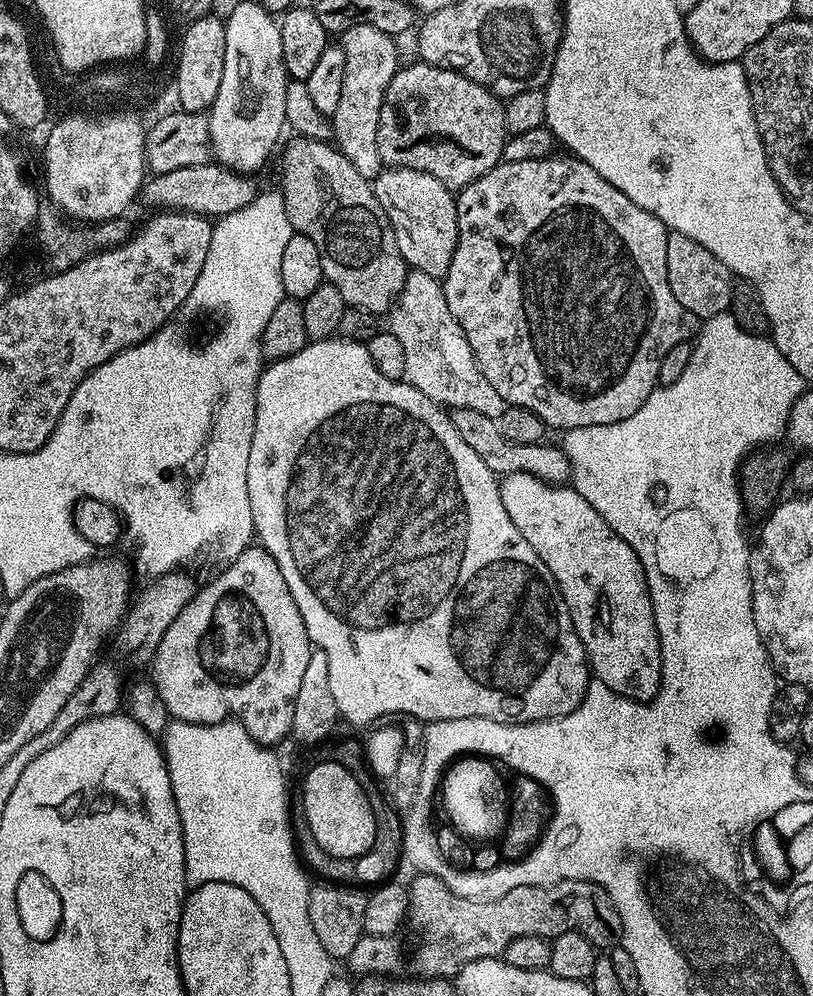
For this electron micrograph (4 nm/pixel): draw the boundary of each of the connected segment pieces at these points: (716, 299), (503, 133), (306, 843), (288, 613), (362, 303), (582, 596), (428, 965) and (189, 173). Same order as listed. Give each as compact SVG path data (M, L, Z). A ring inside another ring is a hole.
M669 231L666 242L666 274L670 282L670 290L674 290L674 298L678 298L678 302L682 302L682 306L686 310L690 310L690 314L694 314L698 318L707 318L731 309L734 274L725 264L718 262L718 258L714 258L714 254L710 254L710 250L706 250L706 246L698 246L698 242L694 242L694 238Z
M415 63L405 68L404 65L397 67L386 90L378 122L378 154L382 154L382 162L389 168L422 170L434 174L434 178L448 188L462 189L503 161L504 142L509 135L504 121L504 104L490 89L466 78L451 66L439 68L433 64Z
M373 803L372 809L374 810L374 818L376 819L374 846L370 846L370 850L366 850L366 854L356 856L353 860L339 860L338 857L331 856L329 852L322 850L318 846L314 834L308 827L297 827L294 832L294 843L299 855L302 857L303 863L307 865L313 873L316 871L317 874L320 875L317 877L323 878L328 882L349 886L365 886L364 884L379 886L385 883L385 881L391 877L388 875L390 875L399 864L402 864L404 854L404 825L402 823L402 816L399 811L396 813L395 810L391 808L391 806L393 807L391 803L388 804Z
M249 546L227 567L204 589L201 587L178 618L174 618L150 661L150 680L172 720L187 724L220 724L233 719L259 744L276 746L292 731L294 702L314 645L308 639L294 598L290 598L286 578L282 578L282 570L278 570L278 562L274 562L269 552L259 546Z
M296 136L284 148L278 190L284 195L286 218L290 218L293 233L310 238L310 242L318 246L324 279L338 286L338 294L342 294L345 305L360 312L387 313L396 303L410 269L398 250L398 242L394 242L394 230L374 194L369 177L358 174L331 143Z
M515 472L500 480L500 497L502 498L502 506L506 506L506 514L510 514L510 522L514 522L514 526L518 526L518 534L522 534L522 538L526 538L526 542L530 542L534 554L538 554L538 558L542 558L542 562L546 562L546 570L550 570L550 574L554 574L554 582L560 587L560 593L566 602L570 618L574 622L574 630L583 642L584 650L588 654L591 675L607 686L611 692L617 692L628 700L637 702L655 700L660 692L662 679L662 632L654 622L652 599L648 593L646 574L638 554L634 554L632 547L622 538L618 538L614 534L614 530L610 530L610 526L606 526L602 514L598 514L598 510L594 510L594 506L590 506L590 502L586 502L586 498L582 498L582 494L578 494L576 489L571 486L548 484L544 480L538 479L534 474Z
M423 874L413 875L408 893L408 914L399 932L390 936L361 936L358 946L348 955L346 967L356 978L383 976L385 978L452 978L462 966L475 964L482 958L503 957L506 946L514 938L542 936L555 938L564 932L581 932L598 950L608 950L620 943L622 922L608 891L585 880L563 880L542 886L518 886L510 894L493 900L458 898L441 880Z
M219 162L182 166L178 170L158 172L145 179L139 199L145 200L152 210L193 212L199 216L219 218L226 214L234 214L234 210L242 210L242 206L250 204L258 195L258 187L256 188L252 179L251 175L233 172Z

